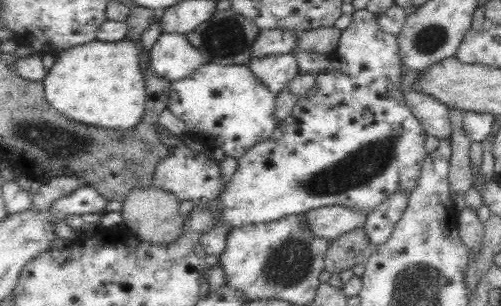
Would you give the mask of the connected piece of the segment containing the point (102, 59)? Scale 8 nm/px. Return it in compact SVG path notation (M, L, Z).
M95 39L85 45L75 45L71 49L56 55L53 66L43 77L43 94L52 108L61 111L65 117L87 125L96 125L107 129L131 129L141 119L145 107L145 79L138 69L138 45L122 41L99 41Z

